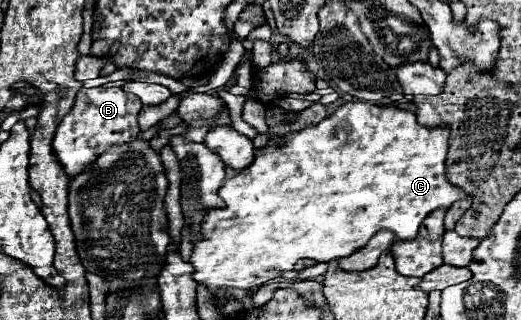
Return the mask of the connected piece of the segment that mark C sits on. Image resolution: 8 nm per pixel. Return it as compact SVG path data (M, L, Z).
M346 102L342 106L336 108L336 112L328 118L324 118L320 124L316 126L308 126L306 130L298 130L298 132L290 132L286 136L282 136L282 144L272 146L272 148L260 148L256 150L256 158L252 162L250 168L246 168L244 172L238 172L236 176L232 176L230 180L224 182L224 186L218 190L220 198L224 200L223 208L210 208L208 214L202 221L202 250L200 246L194 248L194 254L190 258L192 266L194 266L194 280L206 284L206 288L214 294L220 288L244 288L244 290L252 290L256 286L266 284L268 280L276 278L276 274L284 272L284 270L292 270L294 264L302 258L312 258L316 262L328 262L334 258L342 258L346 254L352 254L354 250L362 248L376 232L380 230L390 230L394 232L396 240L410 240L416 238L418 228L422 224L422 220L436 208L444 208L448 210L454 202L470 198L464 190L460 190L458 186L452 186L452 182L448 182L446 176L446 154L448 154L448 126L422 126L418 124L414 112L410 110L402 110L398 106L374 106L374 104L366 104L366 102Z

